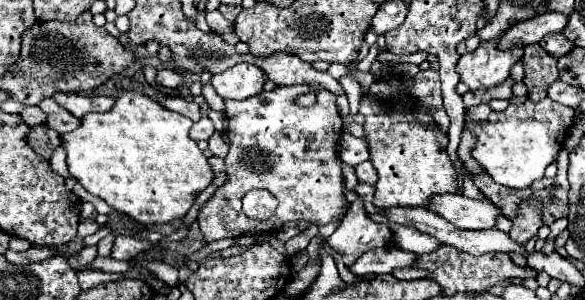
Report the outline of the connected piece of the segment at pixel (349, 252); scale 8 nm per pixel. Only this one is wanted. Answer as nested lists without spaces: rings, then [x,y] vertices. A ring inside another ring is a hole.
[[[357,198],[343,216],[343,222],[327,238],[327,244],[343,256],[345,266],[351,266],[363,252],[371,248],[383,248],[383,244],[389,244],[389,240],[389,226],[373,222],[365,214],[361,198]]]

